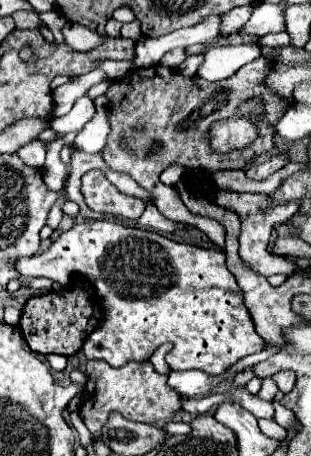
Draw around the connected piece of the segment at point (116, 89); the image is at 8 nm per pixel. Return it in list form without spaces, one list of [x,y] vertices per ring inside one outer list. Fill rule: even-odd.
[[[264,56],[244,64],[234,76],[220,80],[220,82],[208,82],[200,78],[198,74],[182,76],[174,68],[168,66],[150,66],[150,68],[136,68],[132,74],[128,74],[122,80],[112,80],[110,88],[106,90],[106,98],[110,102],[112,114],[110,114],[110,134],[106,140],[106,146],[102,148],[102,158],[106,158],[106,164],[112,170],[130,174],[142,188],[154,194],[158,210],[170,218],[184,224],[192,224],[198,230],[202,230],[214,244],[224,248],[224,230],[218,222],[212,222],[202,216],[194,216],[176,196],[176,192],[170,186],[164,186],[158,176],[164,168],[170,164],[182,164],[190,170],[240,170],[248,166],[256,156],[262,156],[274,148],[274,136],[276,136],[276,122],[284,116],[284,112],[290,106],[290,100],[274,94],[270,86],[266,86],[266,74],[272,70],[274,64],[266,60]],[[246,98],[262,98],[266,104],[266,120],[260,128],[260,134],[256,142],[252,142],[244,150],[236,150],[232,154],[214,154],[208,148],[208,128],[214,120],[224,120],[236,112],[236,106],[244,102]],[[132,128],[144,128],[144,132],[132,134]]]

